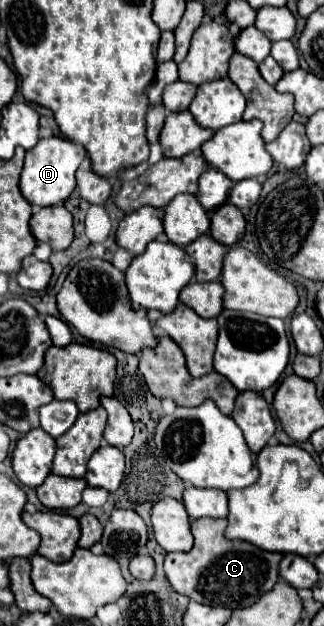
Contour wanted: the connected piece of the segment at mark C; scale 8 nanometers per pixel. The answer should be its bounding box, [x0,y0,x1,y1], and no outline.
[165,519,281,609]

